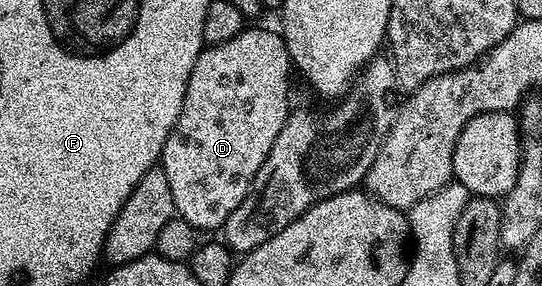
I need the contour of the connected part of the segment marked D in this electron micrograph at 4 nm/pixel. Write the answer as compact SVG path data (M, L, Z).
M248 26L241 33L237 33L237 37L233 37L233 41L221 41L221 45L204 46L203 51L197 57L197 65L193 65L193 73L189 73L189 85L185 89L185 101L181 105L177 125L173 125L163 146L161 166L165 177L169 177L169 189L173 193L173 205L178 218L189 221L189 225L193 225L200 232L218 232L222 228L223 222L229 217L229 213L233 213L233 209L237 209L237 205L241 205L241 201L245 201L245 197L253 185L253 177L257 177L257 169L261 169L261 165L265 165L265 157L269 157L269 149L273 149L273 141L277 141L277 133L281 133L287 120L289 114L287 98L291 95L291 75L293 76L293 64L282 34L278 30L266 31L263 27Z

